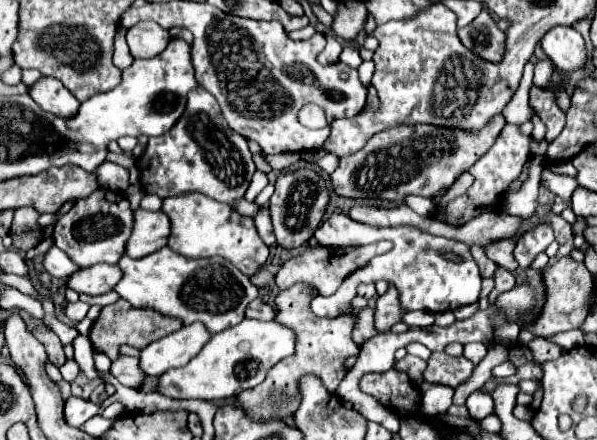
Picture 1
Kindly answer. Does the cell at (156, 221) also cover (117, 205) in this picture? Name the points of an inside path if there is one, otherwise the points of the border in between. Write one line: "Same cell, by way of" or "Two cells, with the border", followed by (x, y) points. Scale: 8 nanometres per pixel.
Two cells, with the border (126, 255), (126, 245), (127, 242), (130, 241), (132, 231), (134, 231), (134, 213)

